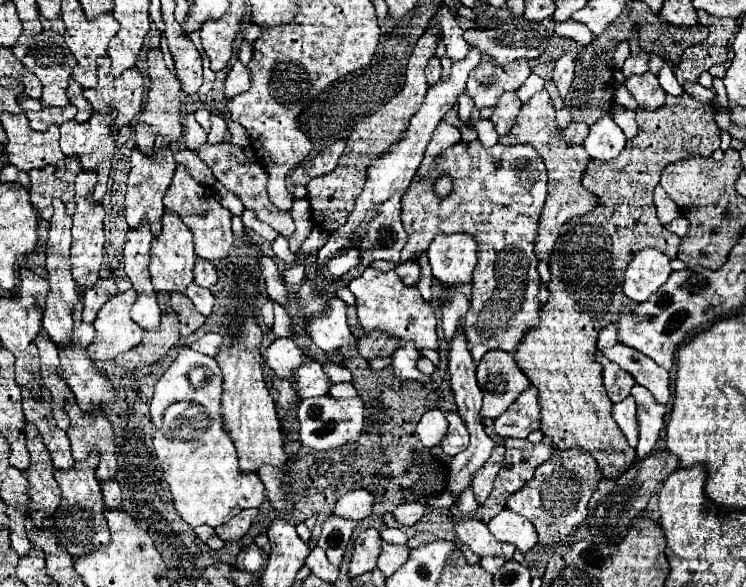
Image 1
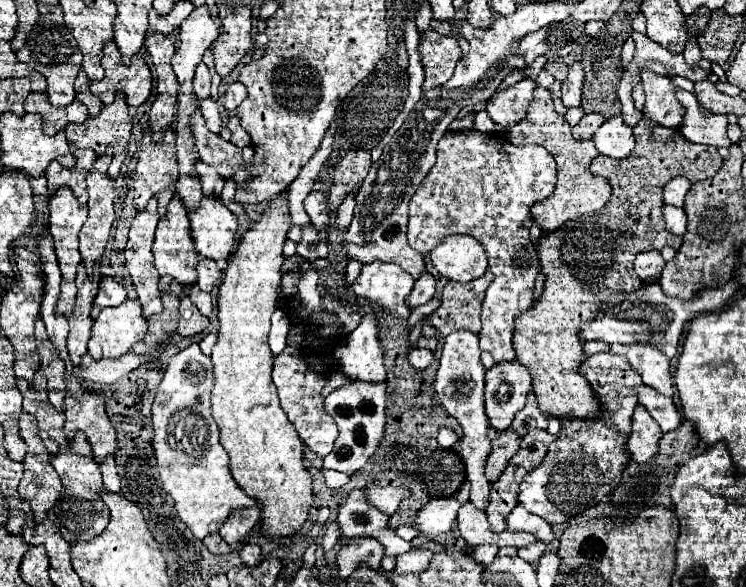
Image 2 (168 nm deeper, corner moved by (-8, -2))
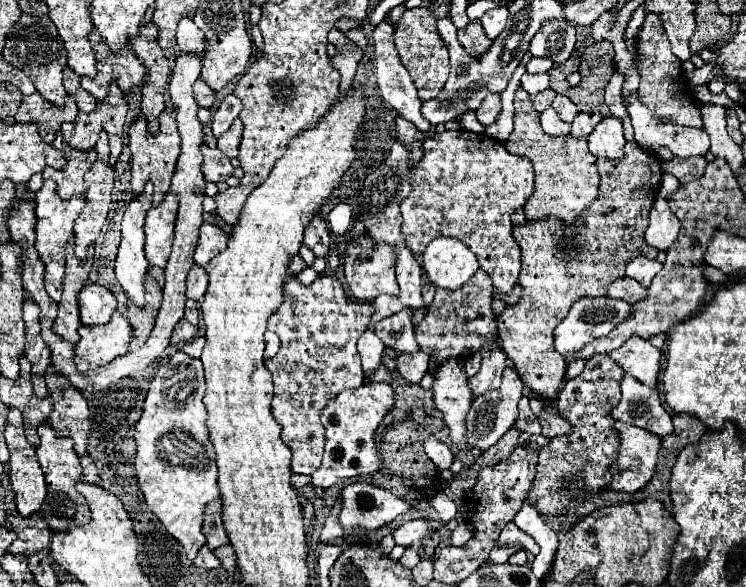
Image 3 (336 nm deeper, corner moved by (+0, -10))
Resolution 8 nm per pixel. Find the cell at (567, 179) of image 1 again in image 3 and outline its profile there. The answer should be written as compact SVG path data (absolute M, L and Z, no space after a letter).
M524 88L516 90L514 96L514 132L504 142L510 154L528 156L536 168L536 190L524 206L528 220L556 218L564 222L574 222L584 208L592 204L598 196L598 172L596 158L586 146L586 138L574 136L548 136L540 126L540 112L534 110L530 94Z

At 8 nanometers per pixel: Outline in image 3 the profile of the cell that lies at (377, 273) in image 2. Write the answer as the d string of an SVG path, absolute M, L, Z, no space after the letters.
M362 236L358 240L346 240L344 250L344 274L348 292L356 300L372 302L378 294L398 294L398 282L394 276L394 248L390 244L376 244Z

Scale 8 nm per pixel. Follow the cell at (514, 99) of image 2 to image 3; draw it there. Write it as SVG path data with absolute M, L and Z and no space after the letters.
M492 94L492 96L486 96L484 102L480 104L480 108L476 110L476 116L478 116L478 122L488 126L488 124L494 124L498 114L500 114L502 106L500 106L500 96L498 94Z

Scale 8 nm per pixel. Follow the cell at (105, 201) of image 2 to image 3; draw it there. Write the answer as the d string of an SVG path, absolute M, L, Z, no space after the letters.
M106 132L100 134L100 140L96 144L96 160L92 168L86 172L86 206L82 208L80 216L74 222L74 246L76 256L84 260L88 256L88 246L94 244L98 238L108 210L110 210L110 194L114 186L114 168L108 166L108 136Z

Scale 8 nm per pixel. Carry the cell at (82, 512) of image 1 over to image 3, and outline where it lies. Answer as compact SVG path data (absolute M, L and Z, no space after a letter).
M48 424L38 428L38 436L40 436L40 444L36 448L36 456L38 456L38 462L46 476L46 486L48 486L48 496L42 504L42 514L50 526L50 530L68 532L68 528L72 524L86 526L90 520L90 508L88 508L84 496L76 490L76 484L82 482L82 464L74 450L72 440L56 436Z

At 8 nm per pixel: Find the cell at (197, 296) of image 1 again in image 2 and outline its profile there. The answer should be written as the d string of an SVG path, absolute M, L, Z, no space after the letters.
M196 284L192 286L192 292L190 292L190 300L194 302L194 306L204 314L204 316L210 316L212 312L212 296L208 292L202 292Z

